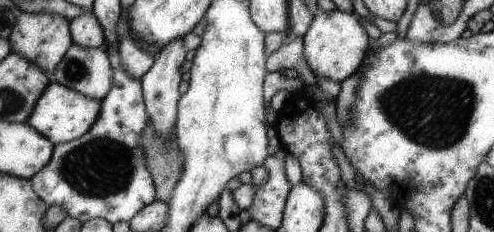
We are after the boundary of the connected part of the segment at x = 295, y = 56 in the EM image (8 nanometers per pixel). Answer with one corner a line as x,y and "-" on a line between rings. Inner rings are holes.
296,36
294,40
290,42
282,43
280,48
277,48
266,57
264,62
264,70
267,73
278,70
294,70
297,74
296,85
299,88
307,88
315,85
315,78
312,72
308,70
308,64
306,64
306,56
303,52
303,40
302,36

